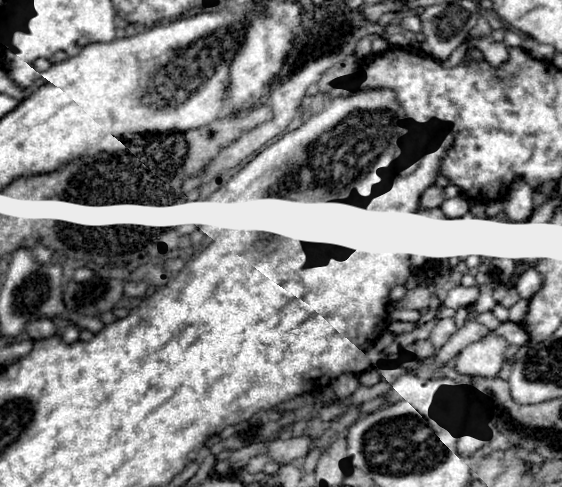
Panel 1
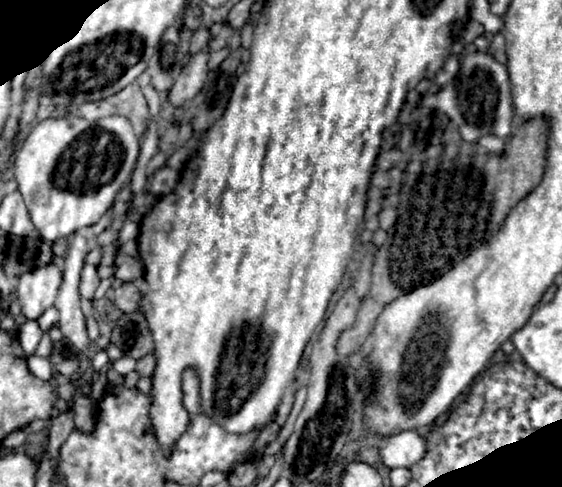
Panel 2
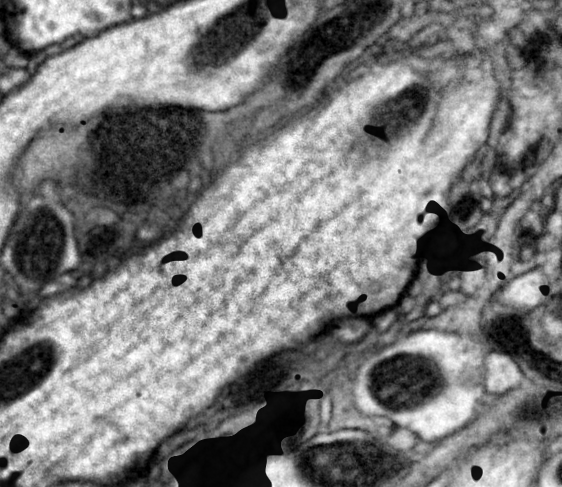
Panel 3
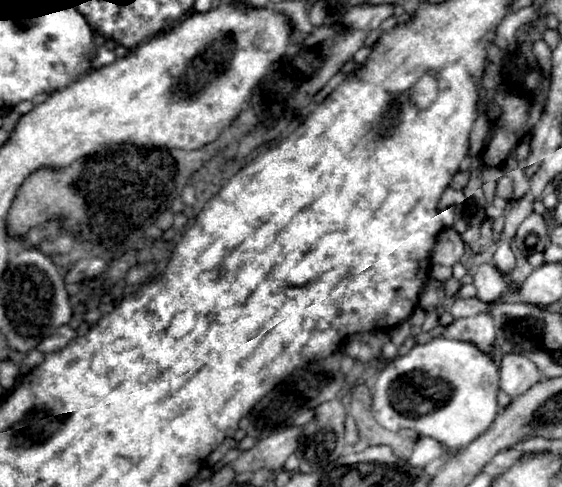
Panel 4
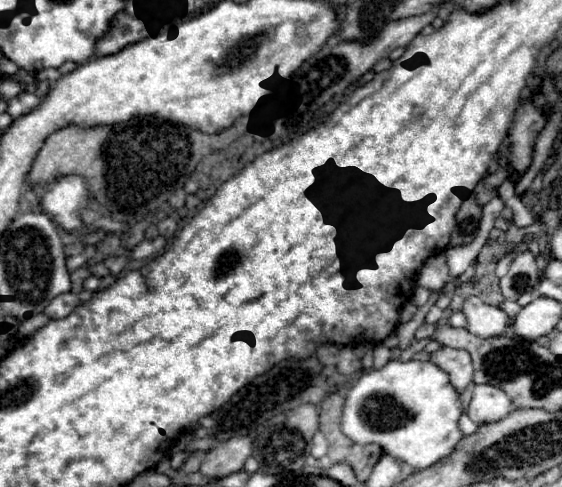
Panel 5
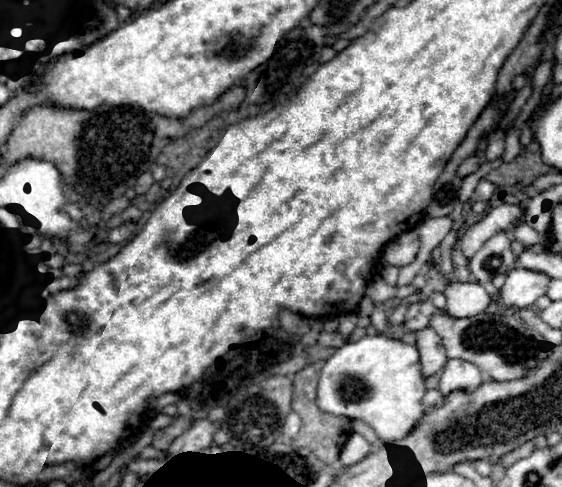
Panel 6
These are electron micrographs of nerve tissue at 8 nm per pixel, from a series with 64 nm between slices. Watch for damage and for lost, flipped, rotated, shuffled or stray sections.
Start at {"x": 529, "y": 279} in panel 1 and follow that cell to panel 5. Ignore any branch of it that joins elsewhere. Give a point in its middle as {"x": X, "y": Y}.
{"x": 560, "y": 243}

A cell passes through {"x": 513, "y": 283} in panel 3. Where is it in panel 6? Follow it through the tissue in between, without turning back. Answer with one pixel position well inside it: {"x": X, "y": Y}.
{"x": 523, "y": 287}

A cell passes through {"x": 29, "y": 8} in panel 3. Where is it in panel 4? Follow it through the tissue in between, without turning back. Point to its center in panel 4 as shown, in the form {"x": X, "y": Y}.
{"x": 19, "y": 37}

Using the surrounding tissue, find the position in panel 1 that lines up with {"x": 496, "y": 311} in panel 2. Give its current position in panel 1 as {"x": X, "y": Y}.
{"x": 110, "y": 68}

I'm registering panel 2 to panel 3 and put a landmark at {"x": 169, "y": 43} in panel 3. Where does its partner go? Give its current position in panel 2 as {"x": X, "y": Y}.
{"x": 467, "y": 337}

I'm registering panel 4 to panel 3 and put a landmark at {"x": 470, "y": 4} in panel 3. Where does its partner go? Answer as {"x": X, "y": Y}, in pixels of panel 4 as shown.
{"x": 437, "y": 18}

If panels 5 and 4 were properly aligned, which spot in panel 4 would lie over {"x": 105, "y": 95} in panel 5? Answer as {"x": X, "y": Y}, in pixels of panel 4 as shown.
{"x": 79, "y": 123}

